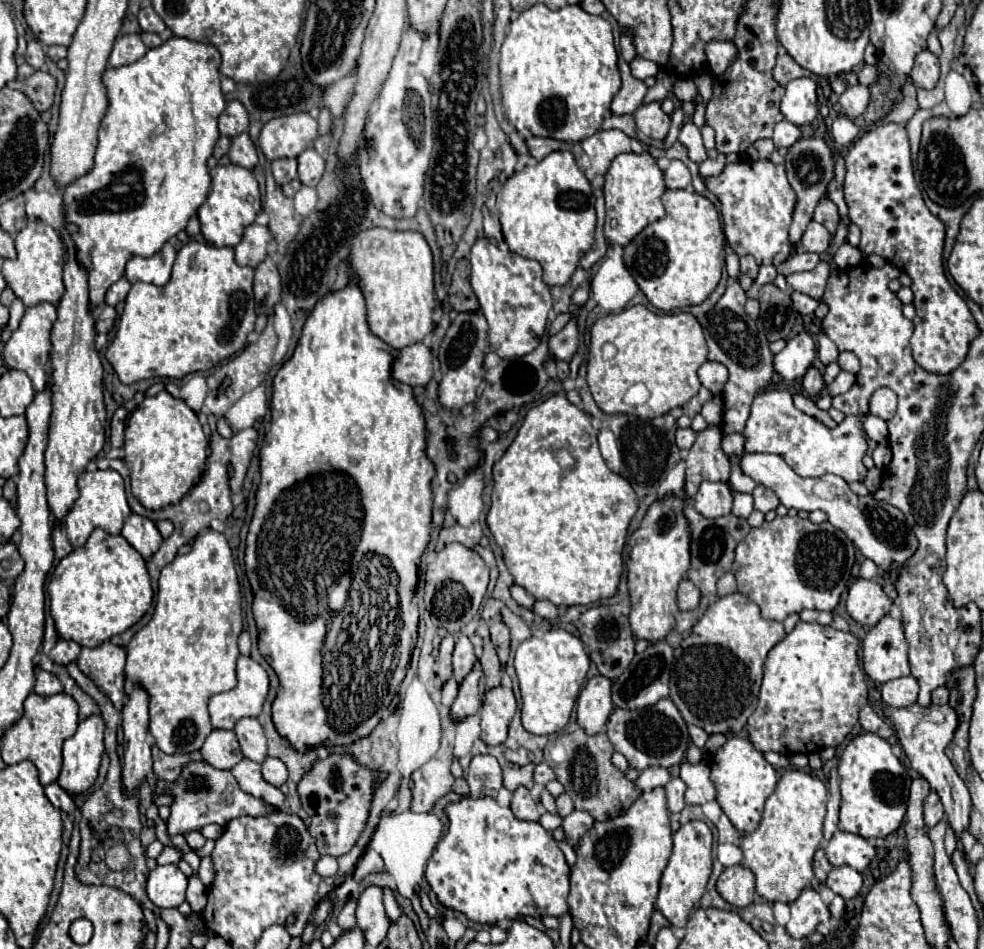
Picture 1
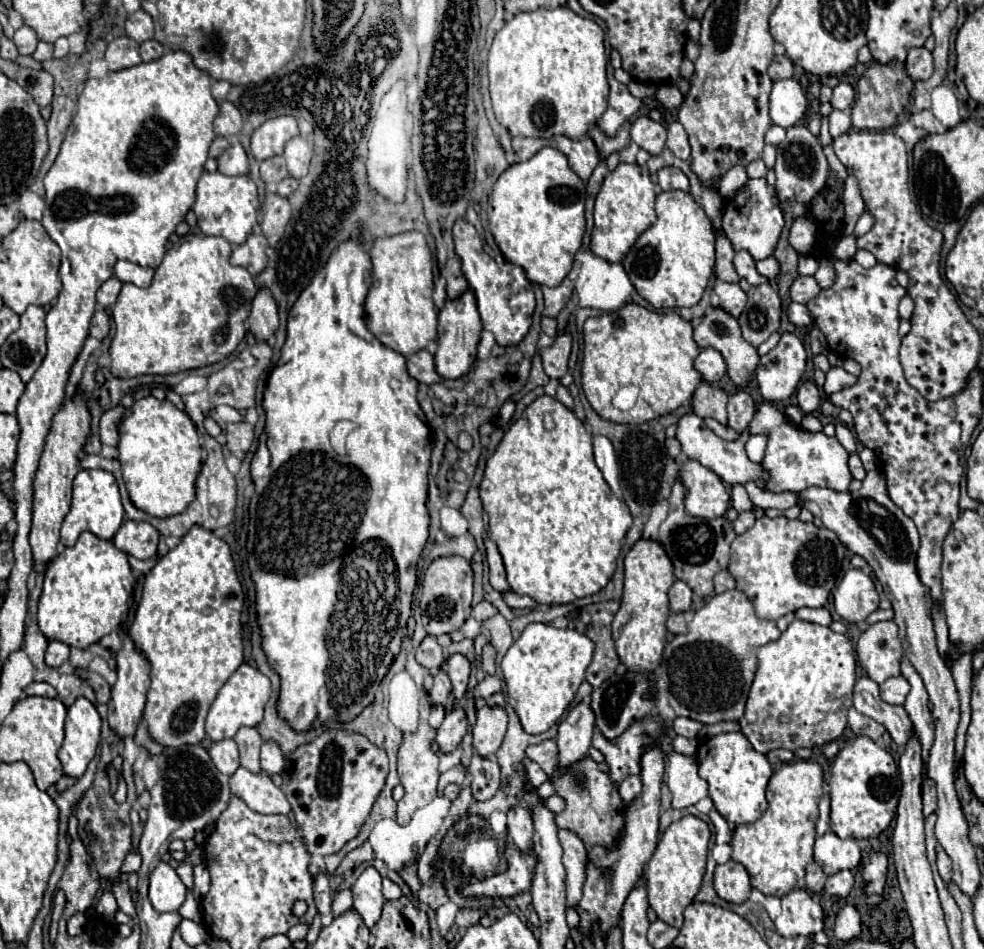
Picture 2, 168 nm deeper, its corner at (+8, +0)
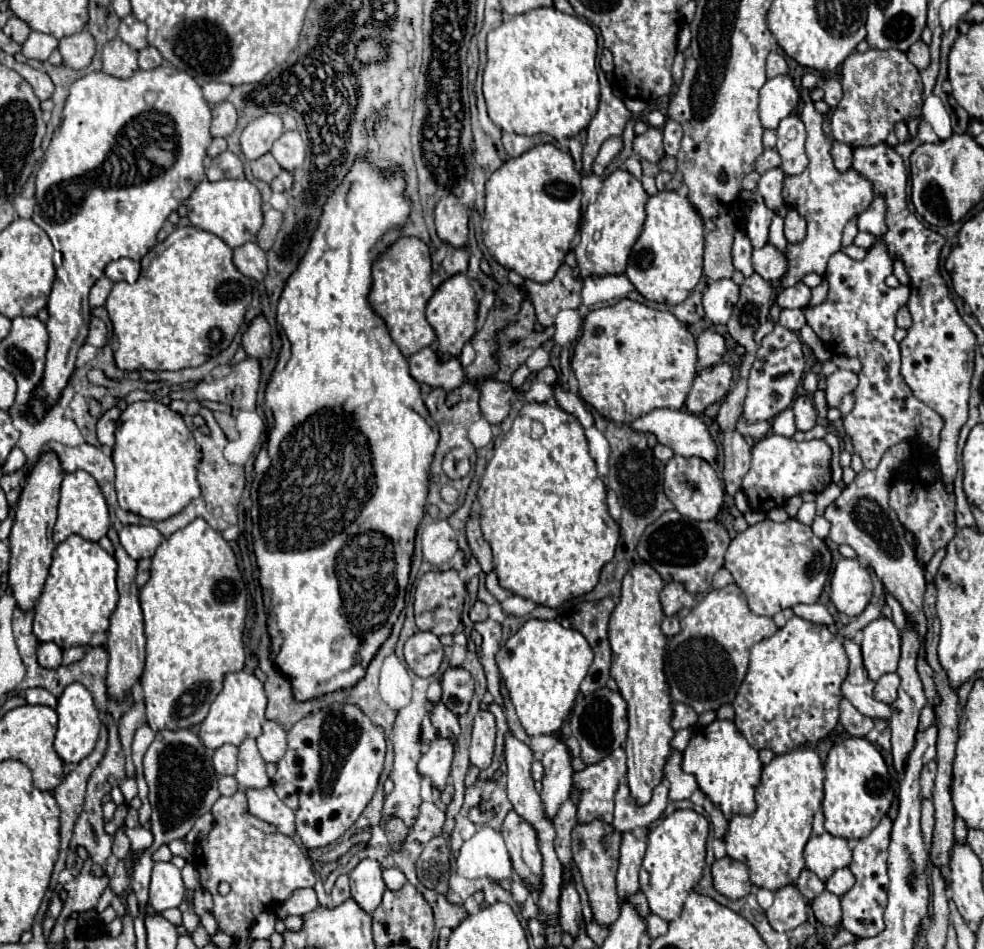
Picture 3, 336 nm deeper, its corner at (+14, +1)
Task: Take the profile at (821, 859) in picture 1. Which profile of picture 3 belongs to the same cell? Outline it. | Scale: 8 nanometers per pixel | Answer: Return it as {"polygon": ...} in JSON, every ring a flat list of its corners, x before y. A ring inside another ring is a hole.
{"polygon":[[808,868,802,870,800,878,798,878,798,890,808,898,808,900,814,900,818,894,824,892,824,882,814,874,810,872]]}

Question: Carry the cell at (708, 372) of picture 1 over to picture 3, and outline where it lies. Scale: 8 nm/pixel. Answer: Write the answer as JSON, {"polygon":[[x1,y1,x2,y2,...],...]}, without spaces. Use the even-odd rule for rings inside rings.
{"polygon":[[704,330,698,338,698,364,702,368,710,368,714,364,718,364,726,352,726,342,718,332,712,330]]}

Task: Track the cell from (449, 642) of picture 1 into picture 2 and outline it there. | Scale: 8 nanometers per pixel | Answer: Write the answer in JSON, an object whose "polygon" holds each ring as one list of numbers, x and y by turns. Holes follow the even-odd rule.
{"polygon":[[442,671,434,673,434,687,430,693,430,701,432,701,432,705,442,705,446,711,454,709,456,699,452,695,452,685,450,685,448,675]]}

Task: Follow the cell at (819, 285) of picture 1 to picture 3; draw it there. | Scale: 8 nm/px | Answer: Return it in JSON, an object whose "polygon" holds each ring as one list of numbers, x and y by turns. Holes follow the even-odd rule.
{"polygon":[[798,282,790,288,786,288,778,298,776,298,780,308,804,308,810,302,810,288,804,282]]}

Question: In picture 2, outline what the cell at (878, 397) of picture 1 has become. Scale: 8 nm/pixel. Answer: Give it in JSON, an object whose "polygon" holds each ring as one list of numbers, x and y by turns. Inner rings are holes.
{"polygon":[[760,405,756,411,750,431,768,433,768,447,762,461,762,467,774,475,776,479,766,481,766,489,772,493,782,491,804,491,808,487,828,487,834,491,848,491,848,485,852,481,850,469,848,469,848,453,834,437,826,437,824,433,810,433,800,427,790,425,782,411,776,405]]}

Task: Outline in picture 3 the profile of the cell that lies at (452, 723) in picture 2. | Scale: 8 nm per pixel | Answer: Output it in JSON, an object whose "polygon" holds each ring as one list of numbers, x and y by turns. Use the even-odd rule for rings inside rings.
{"polygon":[[436,736,430,742,428,752,420,758,418,770,422,776,428,776,432,780,432,786,442,790,446,786,446,780,450,774,452,756,454,756,454,742,450,738]]}

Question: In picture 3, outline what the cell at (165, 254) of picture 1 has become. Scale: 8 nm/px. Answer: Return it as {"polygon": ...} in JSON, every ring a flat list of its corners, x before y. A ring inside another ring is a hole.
{"polygon":[[120,258,116,262,110,262,106,266,106,276,112,280,112,282,128,282,128,284,134,284,140,276,140,262,134,262,130,258]]}

